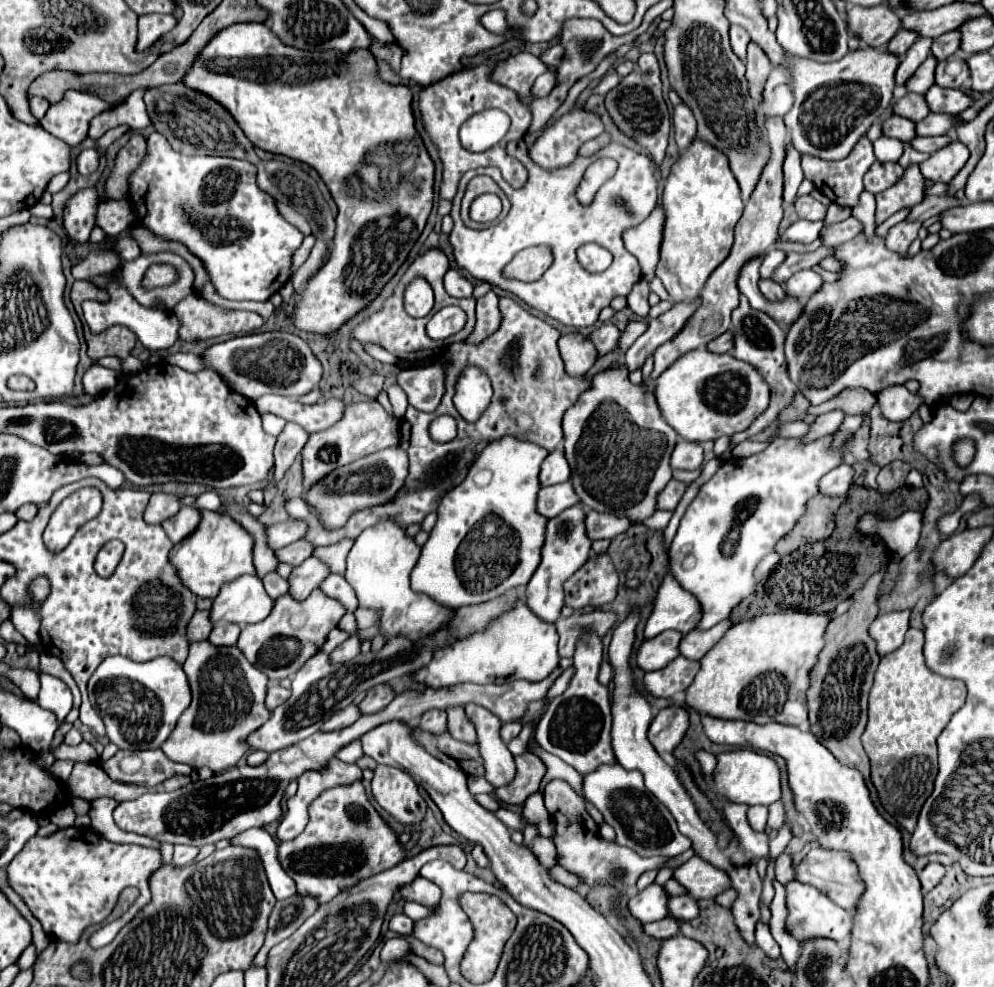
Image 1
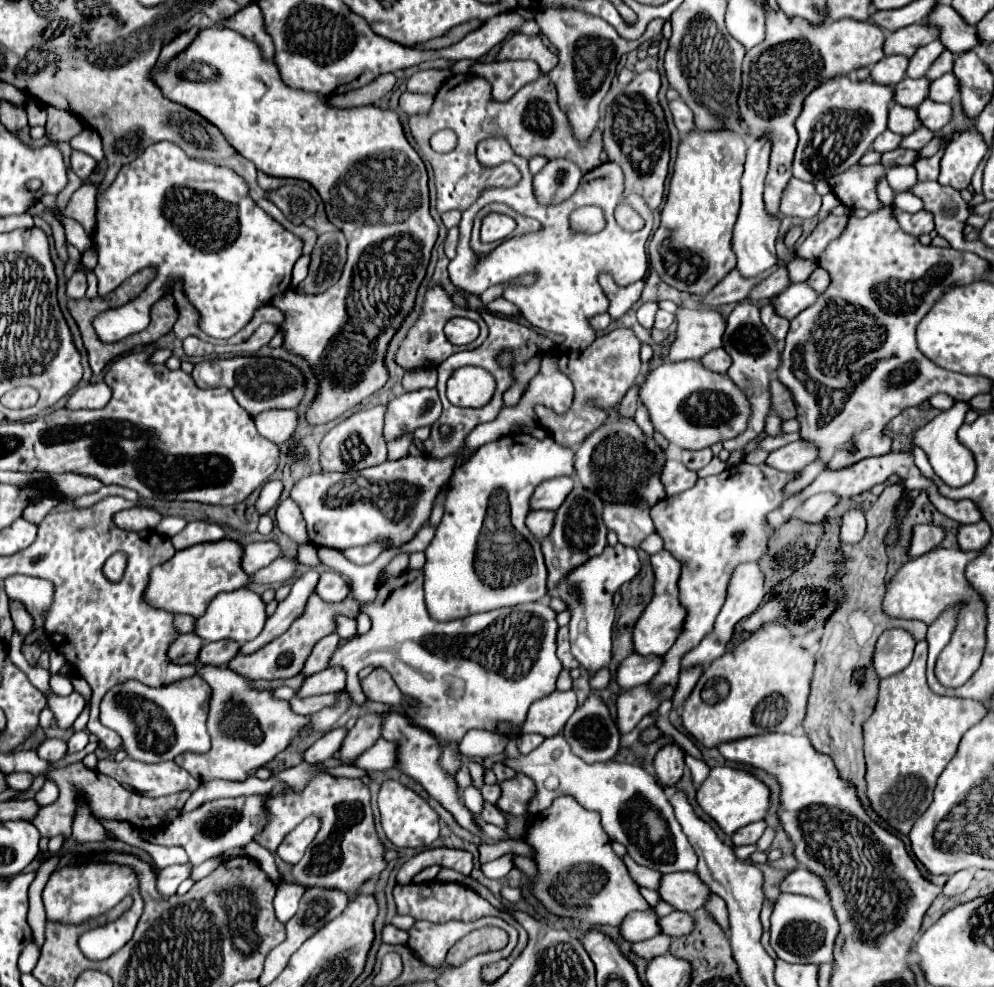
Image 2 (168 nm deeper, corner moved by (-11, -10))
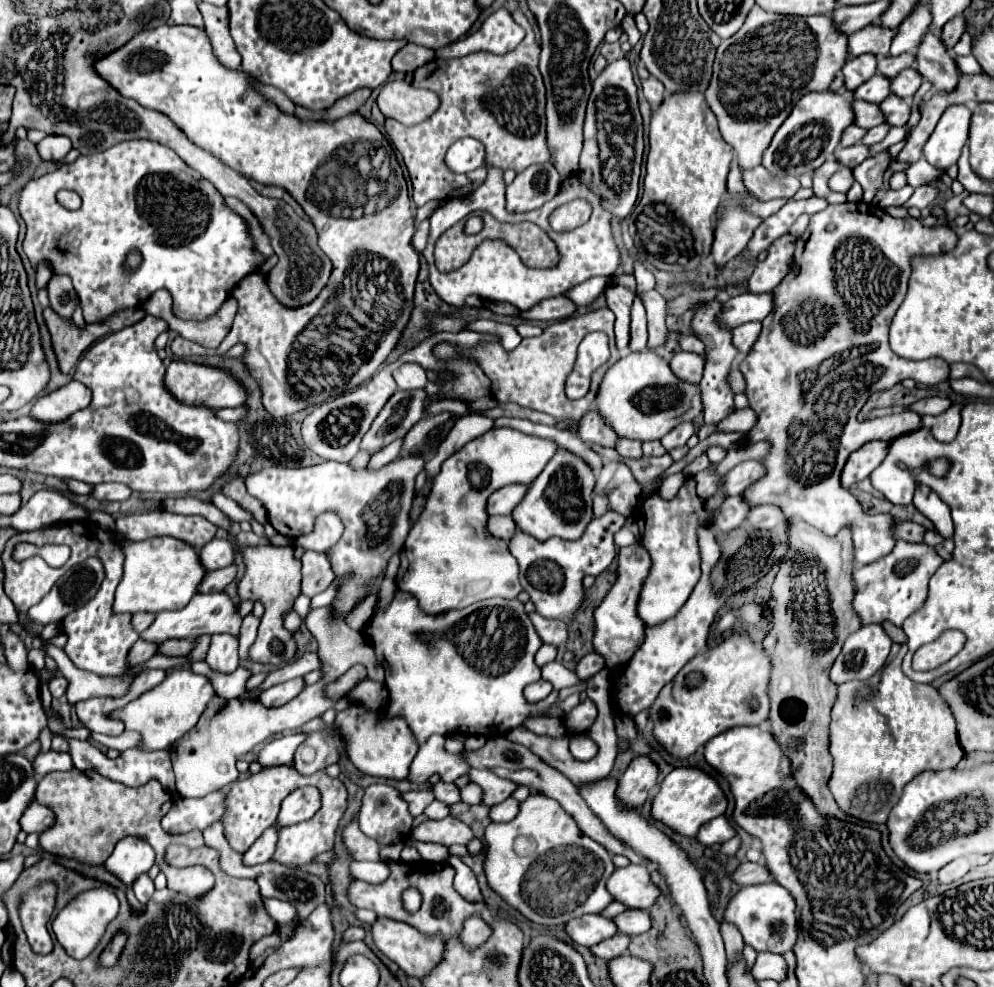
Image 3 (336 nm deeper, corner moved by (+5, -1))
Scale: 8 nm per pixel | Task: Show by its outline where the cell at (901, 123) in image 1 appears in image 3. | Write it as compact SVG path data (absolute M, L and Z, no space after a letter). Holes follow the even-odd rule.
M850 125L850 127L846 127L846 129L844 129L844 133L842 133L842 139L840 139L840 145L842 145L842 147L856 145L856 143L860 143L862 135L864 135L864 129L862 129L862 127Z

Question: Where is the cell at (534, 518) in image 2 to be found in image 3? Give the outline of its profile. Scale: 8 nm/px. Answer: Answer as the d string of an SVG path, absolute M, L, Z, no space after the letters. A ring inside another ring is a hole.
M488 517L488 533L508 541L512 537L512 531L516 531L516 523L512 523L512 517Z

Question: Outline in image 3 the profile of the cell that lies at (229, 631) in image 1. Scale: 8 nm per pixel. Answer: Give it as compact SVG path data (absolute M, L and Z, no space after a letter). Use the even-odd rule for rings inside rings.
M170 639L170 641L162 643L162 645L158 645L158 653L168 655L168 657L184 657L190 649L192 649L192 643L188 639L182 639L182 641L180 639L178 641Z

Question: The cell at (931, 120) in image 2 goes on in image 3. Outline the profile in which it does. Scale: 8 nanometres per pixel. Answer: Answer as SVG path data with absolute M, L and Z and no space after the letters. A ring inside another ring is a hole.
M888 95L880 105L884 119L888 125L906 125L910 117L910 107L904 99L896 99L896 95Z

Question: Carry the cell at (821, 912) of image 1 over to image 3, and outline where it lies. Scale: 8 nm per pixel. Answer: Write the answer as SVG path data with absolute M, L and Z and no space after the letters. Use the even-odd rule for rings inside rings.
M760 883L742 887L726 905L722 913L724 923L732 923L744 937L744 943L750 945L756 953L784 953L790 951L798 939L796 931L796 903L792 895L778 883Z

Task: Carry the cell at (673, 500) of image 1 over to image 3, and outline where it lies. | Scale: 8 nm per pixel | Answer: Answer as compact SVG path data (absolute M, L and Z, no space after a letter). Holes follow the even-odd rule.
M710 465L706 471L686 479L686 483L678 491L678 497L674 497L672 501L664 501L658 495L652 495L644 497L636 507L634 519L640 527L640 543L644 543L644 549L650 553L652 559L636 605L636 613L646 625L656 625L676 615L676 611L692 593L692 587L698 583L700 549L696 529L700 525L710 525L714 511L726 499L726 493L718 485L718 481L720 477L714 475L714 465Z

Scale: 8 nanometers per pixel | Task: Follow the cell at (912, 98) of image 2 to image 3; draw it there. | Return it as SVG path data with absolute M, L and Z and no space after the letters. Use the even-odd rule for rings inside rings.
M876 73L872 79L868 79L866 83L862 83L854 91L854 99L862 99L862 101L868 101L868 103L880 103L888 95L890 95L890 91L888 91L888 79L882 77L880 73Z

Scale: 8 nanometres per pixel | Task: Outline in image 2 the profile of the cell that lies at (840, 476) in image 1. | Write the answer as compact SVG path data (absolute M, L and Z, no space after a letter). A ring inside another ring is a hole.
M822 492L816 496L810 496L798 510L796 510L796 518L804 520L804 522L824 522L826 514L840 502L842 498L834 492Z

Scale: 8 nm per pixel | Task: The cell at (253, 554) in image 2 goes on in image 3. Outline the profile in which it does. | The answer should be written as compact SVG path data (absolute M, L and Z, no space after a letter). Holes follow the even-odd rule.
M212 539L208 545L204 545L198 553L200 565L206 571L216 571L232 565L234 561L234 545L232 541L222 541L222 539Z

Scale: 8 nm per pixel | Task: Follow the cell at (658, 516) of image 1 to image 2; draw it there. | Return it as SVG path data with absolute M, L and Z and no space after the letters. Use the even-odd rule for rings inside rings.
M652 534L652 536L648 536L648 538L640 544L640 548L644 548L648 554L656 554L656 552L660 552L660 550L664 548L664 540L662 540L658 534Z

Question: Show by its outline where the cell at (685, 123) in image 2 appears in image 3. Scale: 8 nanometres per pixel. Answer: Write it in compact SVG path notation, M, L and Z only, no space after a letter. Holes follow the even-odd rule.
M650 75L648 79L642 79L642 89L644 89L644 97L648 99L652 109L656 109L664 101L664 97L666 97L664 85L654 75Z

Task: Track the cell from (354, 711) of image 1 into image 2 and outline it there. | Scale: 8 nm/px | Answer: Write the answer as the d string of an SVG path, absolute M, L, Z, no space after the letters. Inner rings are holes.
M334 728L330 732L326 732L320 740L316 740L306 752L304 752L304 760L314 764L314 762L324 762L332 756L336 756L336 752L340 750L344 738L346 738L348 730L346 728Z

